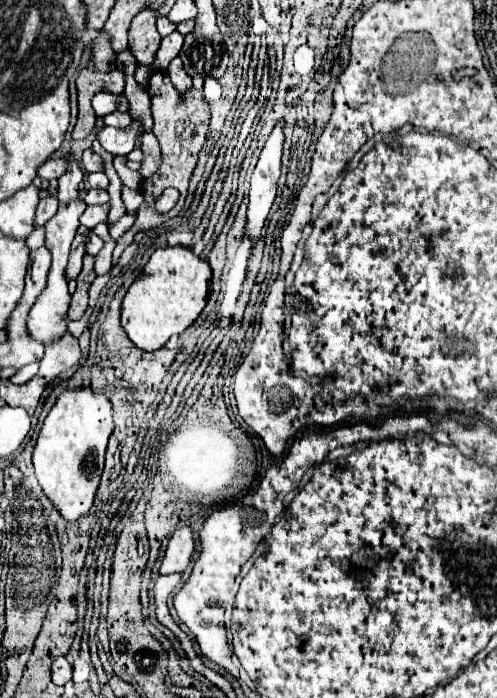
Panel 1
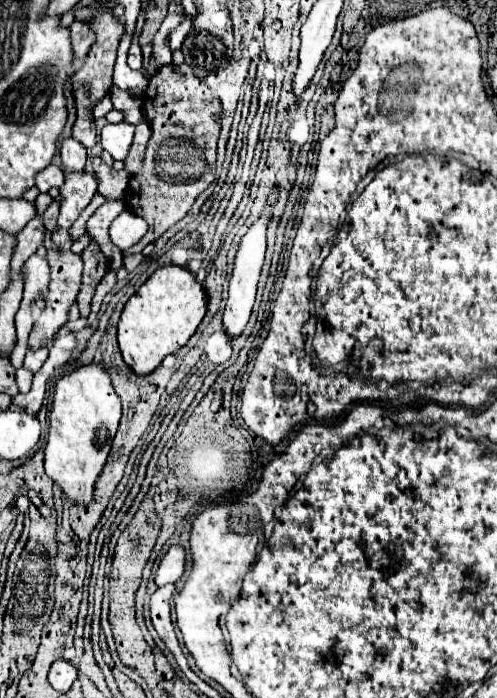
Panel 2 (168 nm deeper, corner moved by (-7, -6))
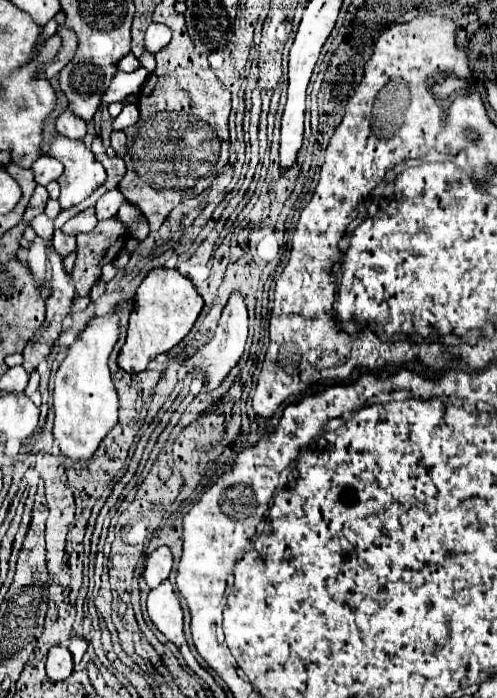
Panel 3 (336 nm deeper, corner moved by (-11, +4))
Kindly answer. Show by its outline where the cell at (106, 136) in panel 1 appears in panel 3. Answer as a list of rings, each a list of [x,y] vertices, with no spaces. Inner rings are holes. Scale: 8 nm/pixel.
[[[125,105],[123,111],[119,113],[119,117],[113,119],[113,129],[115,131],[123,131],[125,127],[129,125],[135,125],[139,119],[139,111],[137,111],[137,105]]]

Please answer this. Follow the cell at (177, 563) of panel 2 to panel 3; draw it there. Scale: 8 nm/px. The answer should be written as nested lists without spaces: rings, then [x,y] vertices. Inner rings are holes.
[[[159,547],[153,553],[149,553],[145,561],[145,569],[143,569],[143,579],[147,587],[153,589],[161,581],[165,581],[171,573],[171,567],[173,567],[173,557],[167,547]]]

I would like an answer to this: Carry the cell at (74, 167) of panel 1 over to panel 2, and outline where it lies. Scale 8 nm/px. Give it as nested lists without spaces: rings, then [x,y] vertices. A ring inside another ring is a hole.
[[[73,137],[65,139],[61,145],[61,159],[63,159],[65,171],[81,171],[85,169],[85,161],[87,161],[85,147]]]

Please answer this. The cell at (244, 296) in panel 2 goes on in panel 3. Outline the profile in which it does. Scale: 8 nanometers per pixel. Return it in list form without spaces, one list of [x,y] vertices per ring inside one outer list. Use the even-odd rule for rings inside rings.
[[[233,293],[233,297],[229,299],[229,303],[225,305],[223,313],[221,313],[221,319],[219,319],[219,325],[217,325],[217,331],[213,335],[213,339],[209,343],[205,343],[201,349],[197,349],[185,363],[183,363],[183,369],[187,375],[193,375],[197,369],[205,373],[205,391],[213,391],[221,385],[221,381],[229,375],[229,371],[239,363],[241,355],[243,355],[243,347],[245,347],[245,341],[247,341],[247,309],[245,309],[245,303],[243,303],[243,297],[239,297],[237,293]]]

